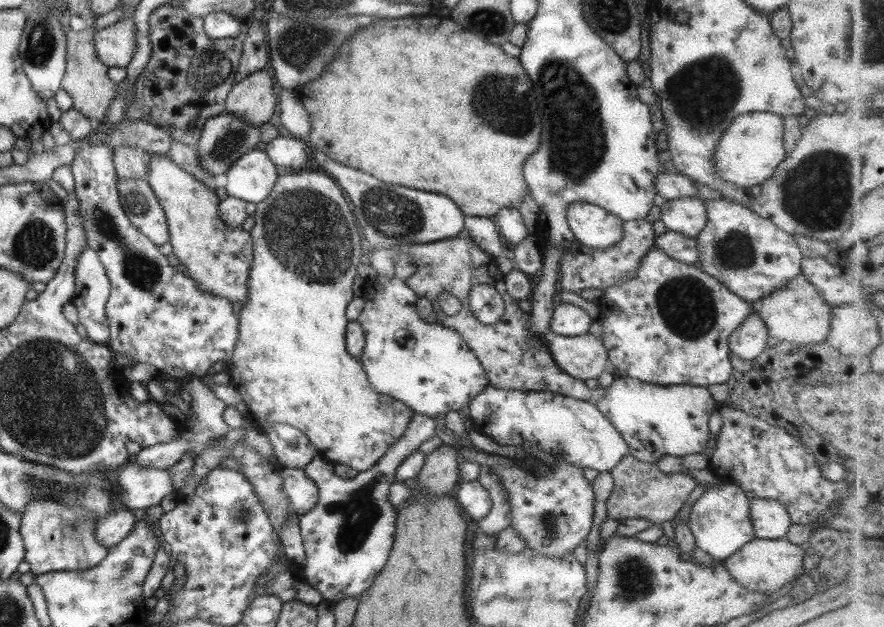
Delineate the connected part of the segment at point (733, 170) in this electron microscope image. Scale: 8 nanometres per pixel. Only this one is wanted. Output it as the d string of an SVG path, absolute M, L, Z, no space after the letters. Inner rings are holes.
M767 112L735 116L713 151L713 166L723 182L748 191L752 186L760 186L772 175L773 169L787 156L783 150L783 121L783 117Z

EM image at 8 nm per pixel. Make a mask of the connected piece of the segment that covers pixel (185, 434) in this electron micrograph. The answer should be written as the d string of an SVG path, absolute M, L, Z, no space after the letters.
M189 374L181 378L179 382L180 388L183 390L183 394L190 404L190 417L185 418L182 422L182 431L179 431L174 439L166 443L159 443L158 445L140 449L136 454L135 465L169 469L186 456L186 454L190 454L192 458L197 458L201 452L207 448L208 444L216 442L216 440L223 436L225 437L225 434L227 434L229 428L222 419L222 412L225 410L225 404L213 395L210 389L201 382L199 377Z

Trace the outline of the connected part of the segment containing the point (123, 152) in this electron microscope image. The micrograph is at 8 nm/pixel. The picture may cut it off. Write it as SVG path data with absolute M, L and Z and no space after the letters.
M117 147L113 149L113 168L117 180L146 180L149 160L154 154L145 153L137 147Z

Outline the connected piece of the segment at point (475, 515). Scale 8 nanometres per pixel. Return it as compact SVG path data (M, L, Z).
M477 479L462 481L455 498L458 505L476 521L481 520L492 507L489 493Z

